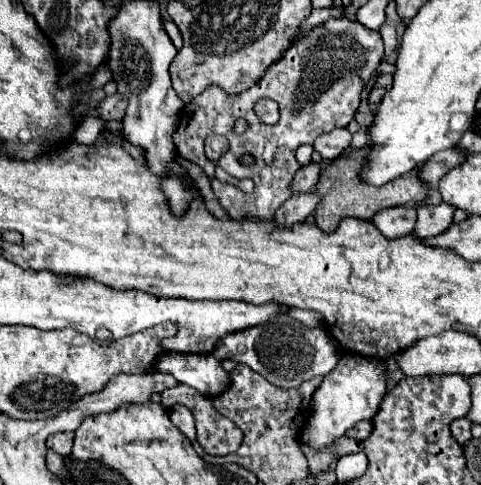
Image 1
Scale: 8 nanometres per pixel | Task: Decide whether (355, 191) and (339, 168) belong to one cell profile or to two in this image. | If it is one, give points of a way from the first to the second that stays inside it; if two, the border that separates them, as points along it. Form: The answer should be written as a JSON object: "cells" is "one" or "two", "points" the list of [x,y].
{"cells":"one","points":[[345,180]]}

